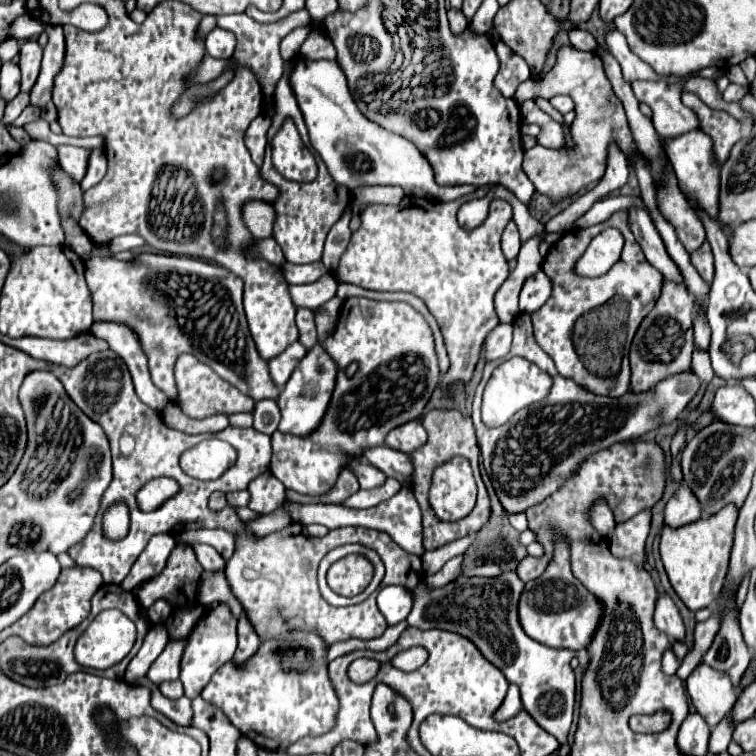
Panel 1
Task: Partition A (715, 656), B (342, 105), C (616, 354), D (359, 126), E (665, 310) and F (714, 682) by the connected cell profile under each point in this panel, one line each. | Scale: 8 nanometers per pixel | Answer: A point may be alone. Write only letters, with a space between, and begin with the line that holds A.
A
B D
C
E
F

